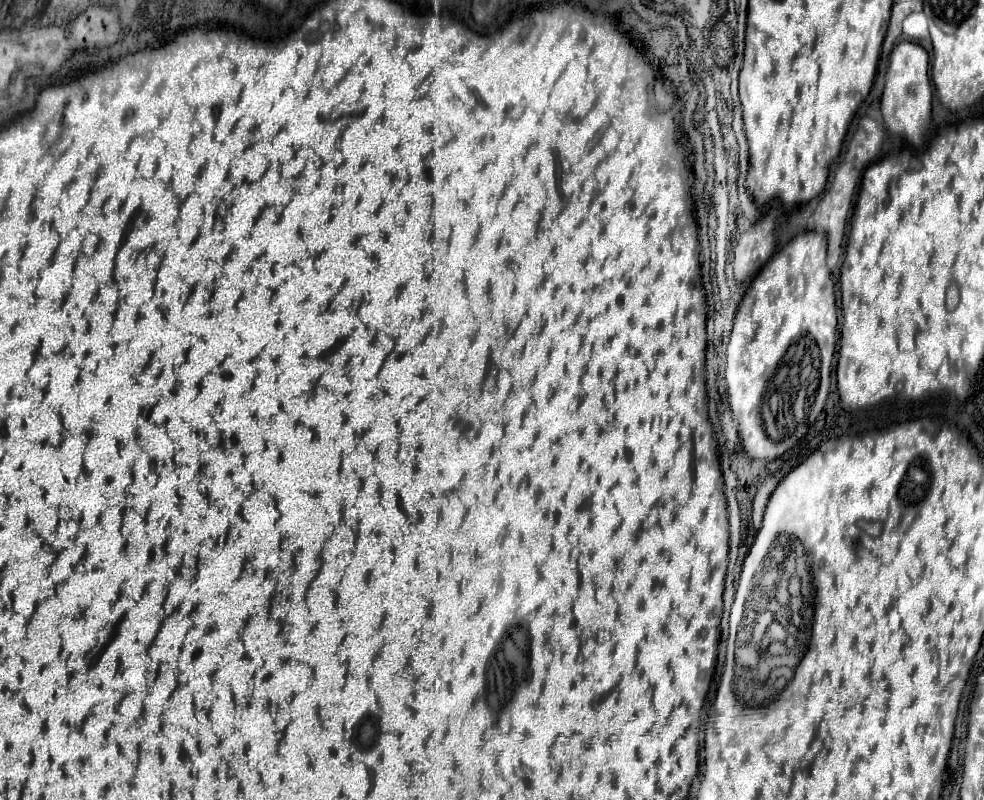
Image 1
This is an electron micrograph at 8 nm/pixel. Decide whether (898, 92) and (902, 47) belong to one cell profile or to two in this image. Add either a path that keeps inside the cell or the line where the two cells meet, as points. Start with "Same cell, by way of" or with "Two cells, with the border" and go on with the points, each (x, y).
Same cell, by way of (913, 60)

